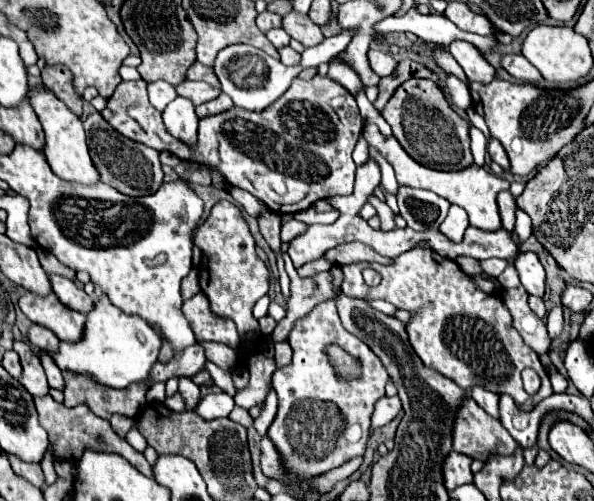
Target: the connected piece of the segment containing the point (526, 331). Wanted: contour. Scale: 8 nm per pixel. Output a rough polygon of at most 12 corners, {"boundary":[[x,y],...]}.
{"boundary":[[522,287],[502,295],[514,327],[538,355],[550,351],[544,321]]}

